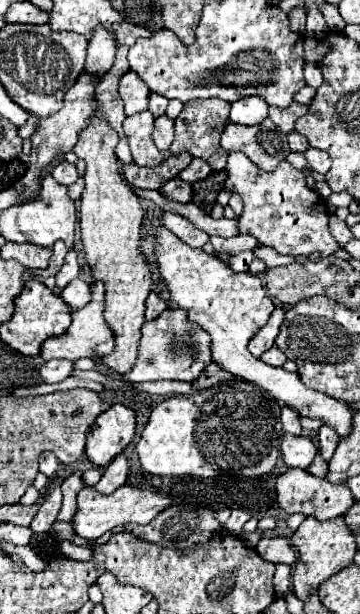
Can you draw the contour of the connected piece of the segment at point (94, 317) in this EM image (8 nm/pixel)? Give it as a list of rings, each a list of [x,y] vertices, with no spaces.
[[[92,283],[90,287],[92,299],[88,305],[84,305],[78,311],[72,311],[72,325],[68,327],[66,333],[58,337],[50,337],[44,341],[40,349],[40,361],[50,361],[50,359],[82,359],[82,357],[94,357],[94,355],[108,355],[114,349],[114,333],[104,321],[104,285],[102,283]]]

